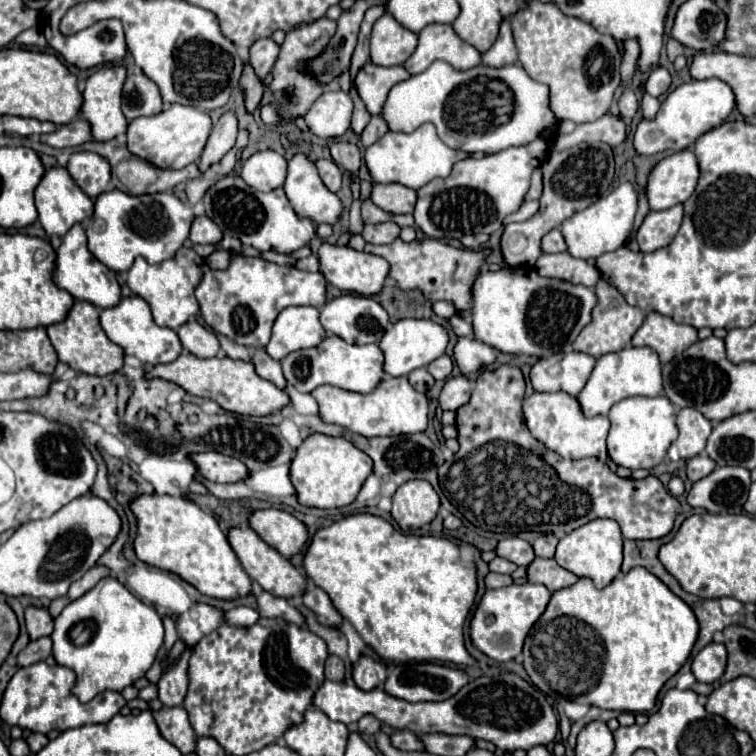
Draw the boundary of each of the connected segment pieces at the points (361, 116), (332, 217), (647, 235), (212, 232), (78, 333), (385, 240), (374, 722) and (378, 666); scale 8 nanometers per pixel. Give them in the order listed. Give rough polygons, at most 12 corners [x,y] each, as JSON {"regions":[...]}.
{"regions":[[[351,88],[355,102],[351,130],[361,134],[369,124],[371,114],[363,106],[357,92]],[[303,152],[283,188],[299,216],[337,222],[343,206]],[[683,206],[651,210],[635,240],[643,252],[667,246],[677,234]],[[197,216],[189,238],[193,244],[215,244],[221,230],[211,218]],[[91,302],[47,326],[61,362],[107,376],[123,366],[123,348],[99,326]],[[391,222],[365,226],[361,236],[371,244],[391,244],[399,226]],[[363,716],[359,720],[359,732],[377,734],[381,722],[375,716]],[[371,656],[353,664],[353,680],[361,690],[385,682],[387,670]]]}

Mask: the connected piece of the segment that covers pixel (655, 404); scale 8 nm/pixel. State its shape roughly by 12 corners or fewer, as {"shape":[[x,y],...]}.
{"shape":[[663,394],[609,410],[609,458],[649,470],[677,436]]}

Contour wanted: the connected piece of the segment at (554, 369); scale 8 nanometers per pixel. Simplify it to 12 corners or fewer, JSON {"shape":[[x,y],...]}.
{"shape":[[557,352],[531,368],[535,392],[577,396],[595,358]]}

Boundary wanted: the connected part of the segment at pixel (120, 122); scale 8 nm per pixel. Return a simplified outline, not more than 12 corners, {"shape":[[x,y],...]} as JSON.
{"shape":[[123,66],[85,82],[81,114],[95,142],[127,130],[121,112]]}

